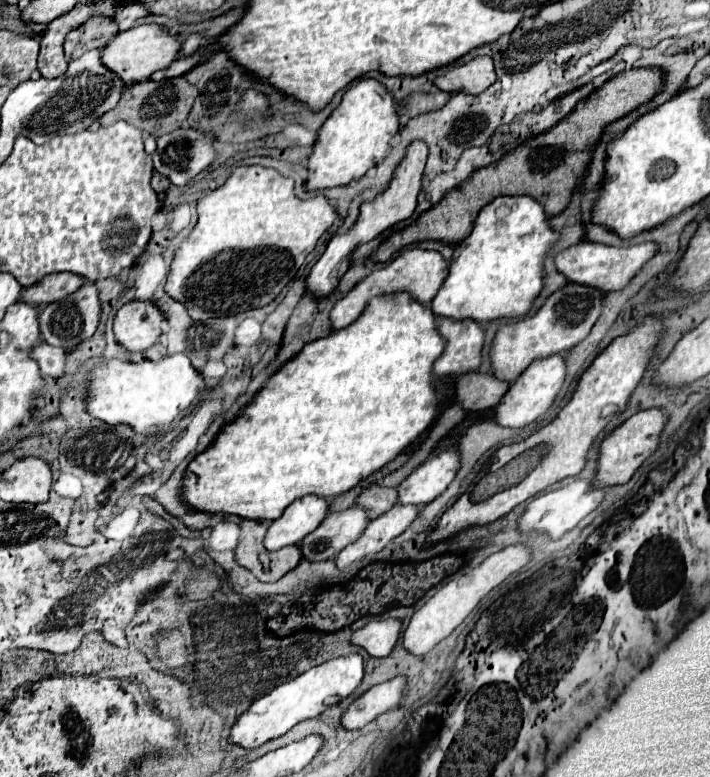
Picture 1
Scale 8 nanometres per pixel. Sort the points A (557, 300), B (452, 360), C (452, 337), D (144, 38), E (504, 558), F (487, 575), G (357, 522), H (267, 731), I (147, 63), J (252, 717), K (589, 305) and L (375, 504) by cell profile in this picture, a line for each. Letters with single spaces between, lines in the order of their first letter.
A K
B C
D I
E F
G
H J
L

